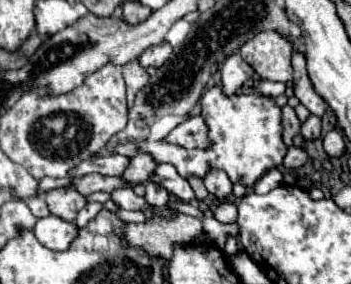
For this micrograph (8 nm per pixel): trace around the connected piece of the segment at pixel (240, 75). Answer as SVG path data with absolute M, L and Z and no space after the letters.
M231 54L221 66L221 84L225 94L235 94L247 80L251 80L253 68L239 56Z

